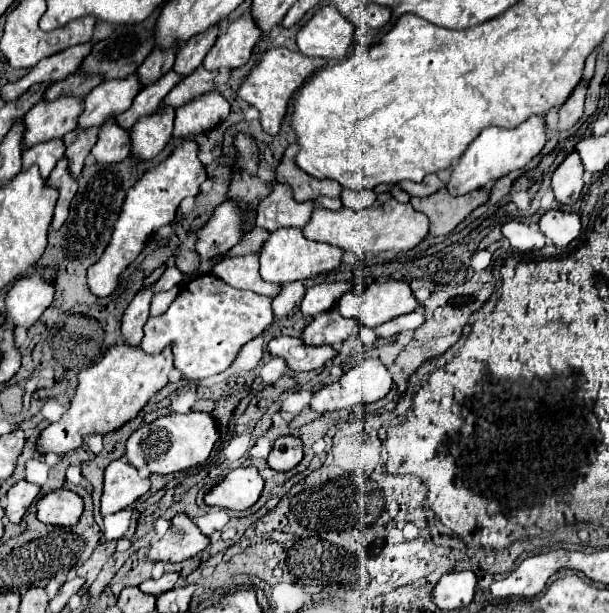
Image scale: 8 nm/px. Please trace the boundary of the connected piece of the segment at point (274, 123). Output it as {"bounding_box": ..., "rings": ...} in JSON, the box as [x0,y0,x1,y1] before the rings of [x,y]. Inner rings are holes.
{"bounding_box":[239,47,327,135],"rings":[[[275,47],[269,49],[263,59],[259,61],[257,67],[251,69],[249,77],[241,83],[239,87],[239,97],[245,99],[249,105],[257,107],[261,111],[261,125],[269,135],[277,135],[281,131],[281,123],[285,119],[287,107],[289,107],[289,99],[293,97],[293,93],[305,83],[305,79],[309,75],[313,75],[315,71],[319,71],[321,67],[325,67],[327,61],[319,59],[319,57],[307,57],[303,53],[293,53],[285,47]]]}

